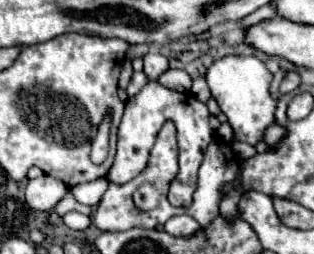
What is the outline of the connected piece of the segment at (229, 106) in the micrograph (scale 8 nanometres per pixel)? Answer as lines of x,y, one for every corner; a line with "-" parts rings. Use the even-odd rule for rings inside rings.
225,56
209,68
205,78
211,88
211,96
217,100
221,112
227,116
235,138
255,146
263,138
265,128
275,120
273,114
277,102
269,94
273,74
257,56

